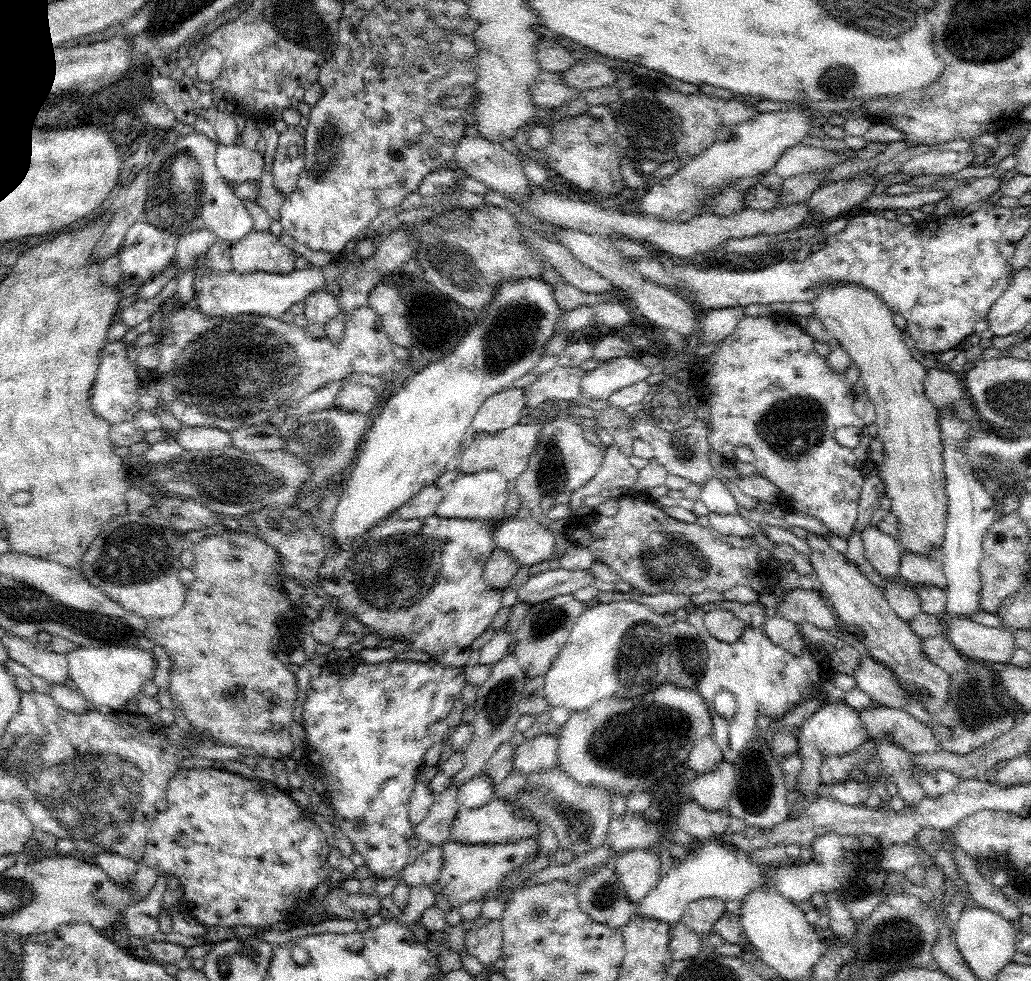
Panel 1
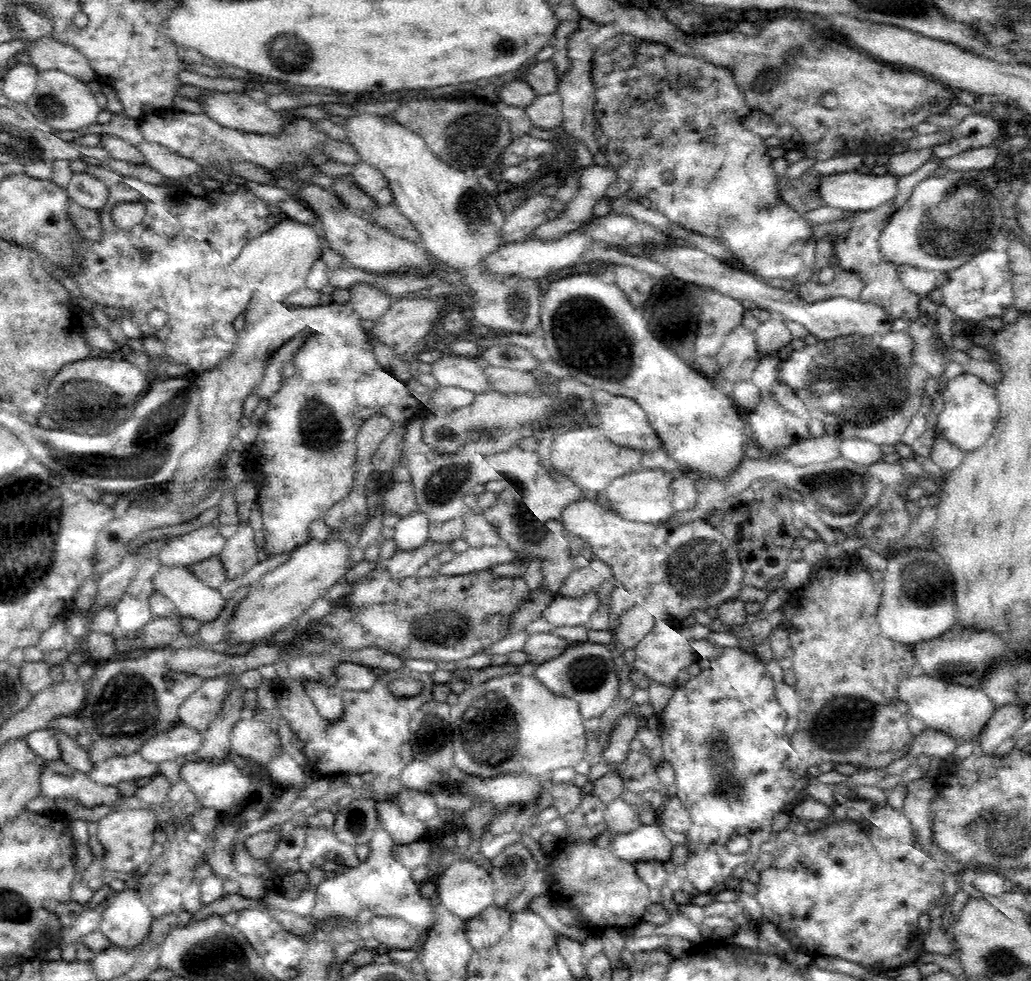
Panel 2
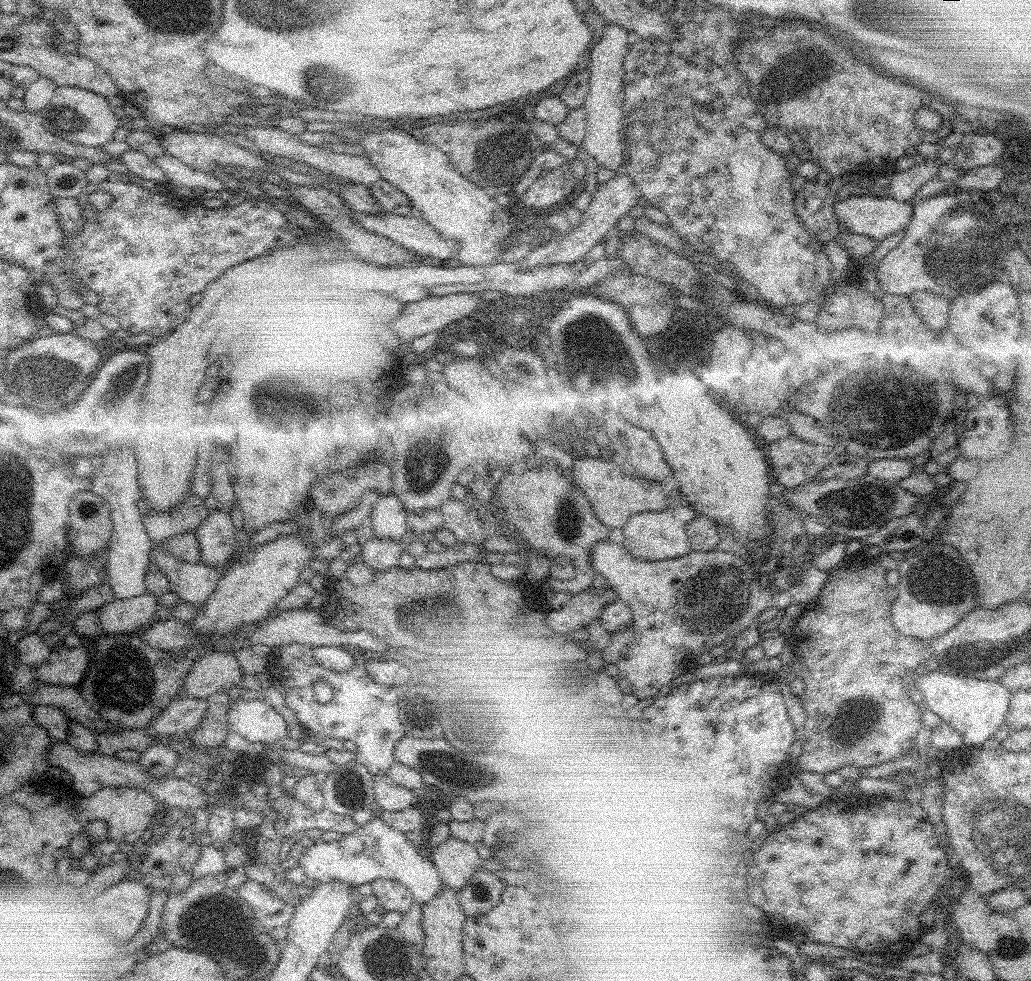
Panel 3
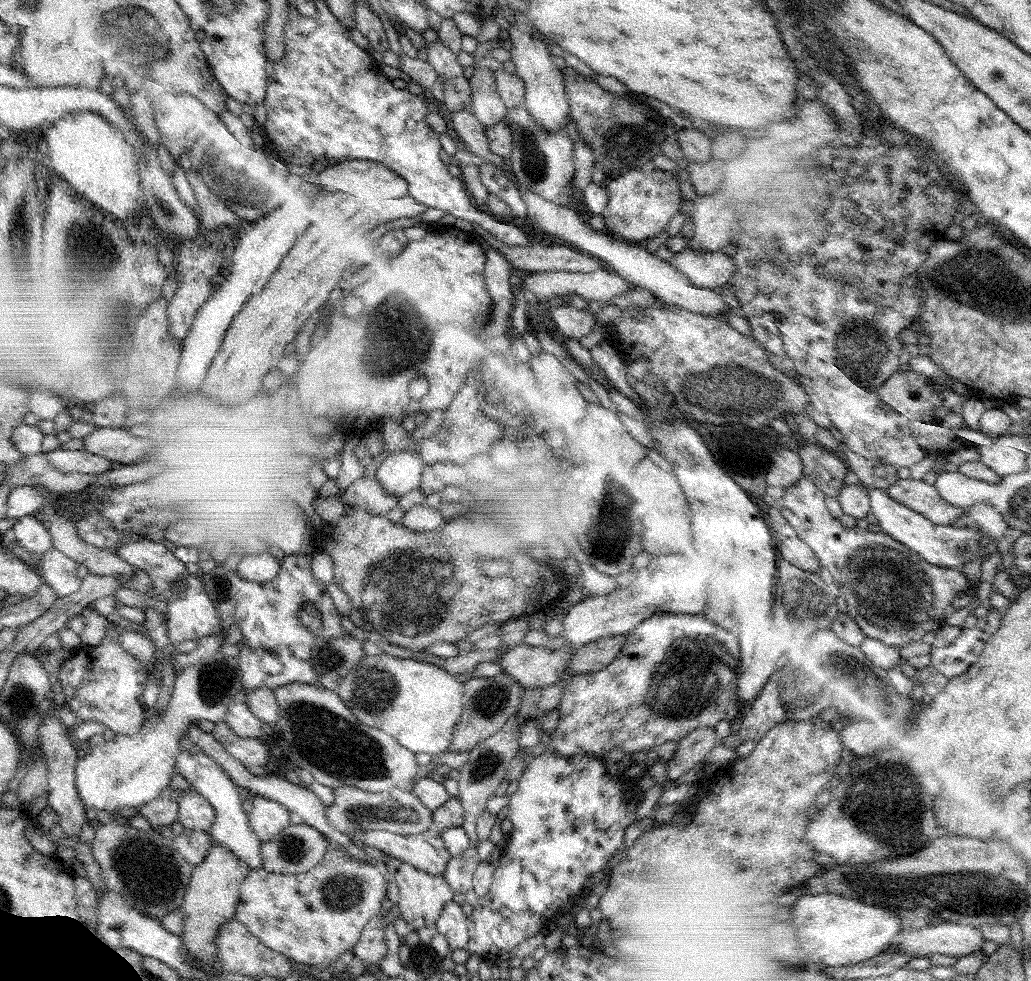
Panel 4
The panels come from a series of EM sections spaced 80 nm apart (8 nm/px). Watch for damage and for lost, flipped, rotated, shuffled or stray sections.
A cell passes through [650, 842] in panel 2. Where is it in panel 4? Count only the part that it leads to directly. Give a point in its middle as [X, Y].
[427, 853]

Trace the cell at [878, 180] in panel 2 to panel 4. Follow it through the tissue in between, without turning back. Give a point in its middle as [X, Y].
[1004, 458]

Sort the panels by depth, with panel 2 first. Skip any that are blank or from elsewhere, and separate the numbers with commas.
2, 3, 1, 4

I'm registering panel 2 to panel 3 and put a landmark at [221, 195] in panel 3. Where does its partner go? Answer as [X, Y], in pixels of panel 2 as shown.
[208, 182]

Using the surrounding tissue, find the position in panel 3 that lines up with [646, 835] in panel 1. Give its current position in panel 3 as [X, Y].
[449, 836]

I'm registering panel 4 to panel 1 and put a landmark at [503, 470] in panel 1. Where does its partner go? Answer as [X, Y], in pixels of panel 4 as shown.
[662, 547]

